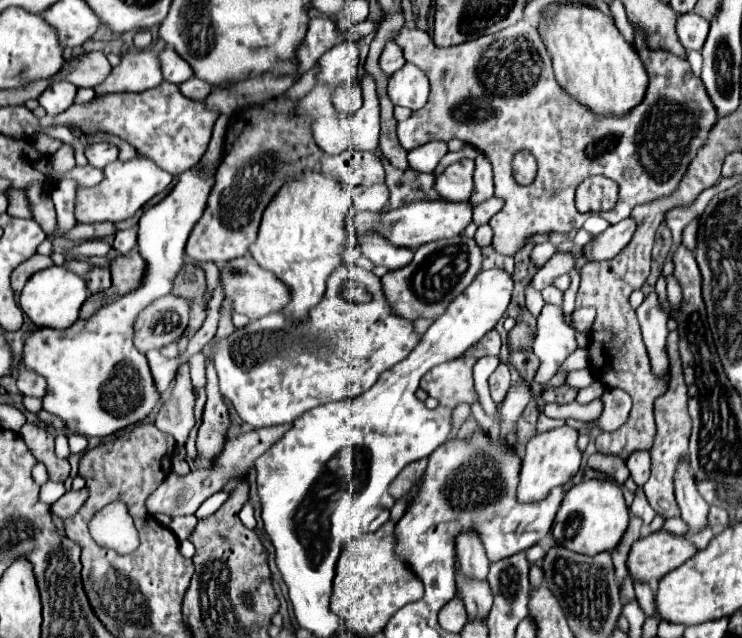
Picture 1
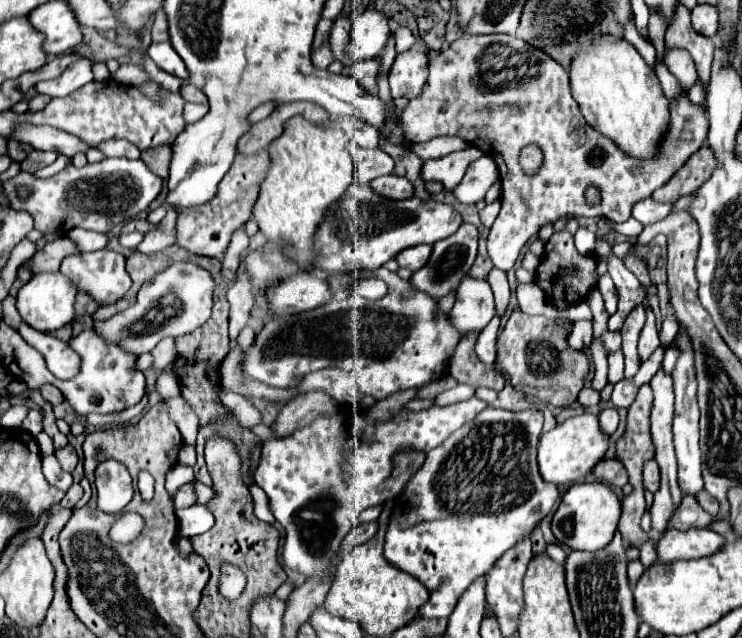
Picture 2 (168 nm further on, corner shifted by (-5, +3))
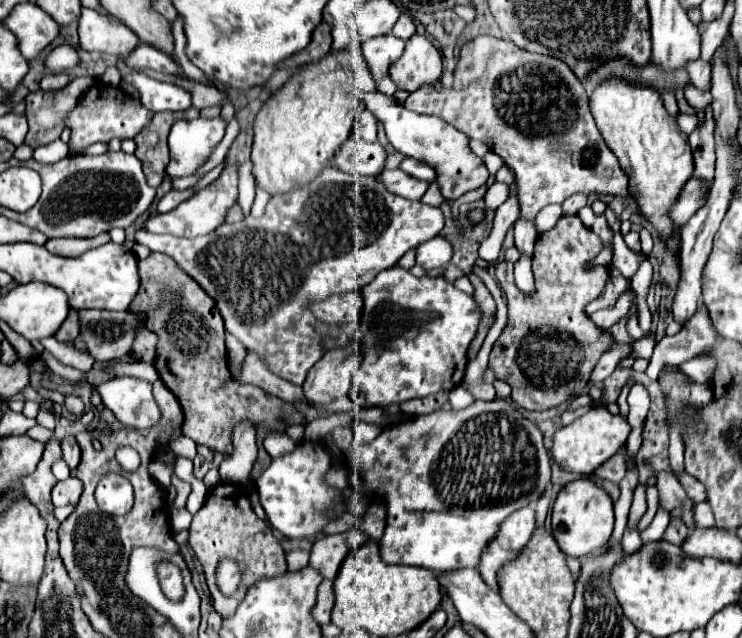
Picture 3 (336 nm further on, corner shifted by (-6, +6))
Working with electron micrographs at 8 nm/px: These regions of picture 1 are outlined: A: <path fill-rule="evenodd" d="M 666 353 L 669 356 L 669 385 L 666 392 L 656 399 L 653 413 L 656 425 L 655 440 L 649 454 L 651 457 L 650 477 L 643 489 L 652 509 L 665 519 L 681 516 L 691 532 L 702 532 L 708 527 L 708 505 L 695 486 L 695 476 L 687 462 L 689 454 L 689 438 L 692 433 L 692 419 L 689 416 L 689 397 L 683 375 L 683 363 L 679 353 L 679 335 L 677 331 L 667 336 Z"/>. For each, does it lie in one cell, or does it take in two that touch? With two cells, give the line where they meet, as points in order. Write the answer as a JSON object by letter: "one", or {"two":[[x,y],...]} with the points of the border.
{"A":{"two":[[686,461],[684,460],[677,467],[674,474],[674,495],[681,515]]}}

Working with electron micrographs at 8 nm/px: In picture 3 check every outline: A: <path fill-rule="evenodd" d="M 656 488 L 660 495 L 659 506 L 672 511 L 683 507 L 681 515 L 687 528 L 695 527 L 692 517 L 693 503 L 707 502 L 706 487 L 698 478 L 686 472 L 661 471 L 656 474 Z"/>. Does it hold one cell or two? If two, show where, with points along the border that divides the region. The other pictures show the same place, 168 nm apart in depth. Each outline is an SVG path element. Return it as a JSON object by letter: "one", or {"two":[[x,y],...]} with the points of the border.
{"A":{"two":[[675,473],[685,494],[693,502]]}}

